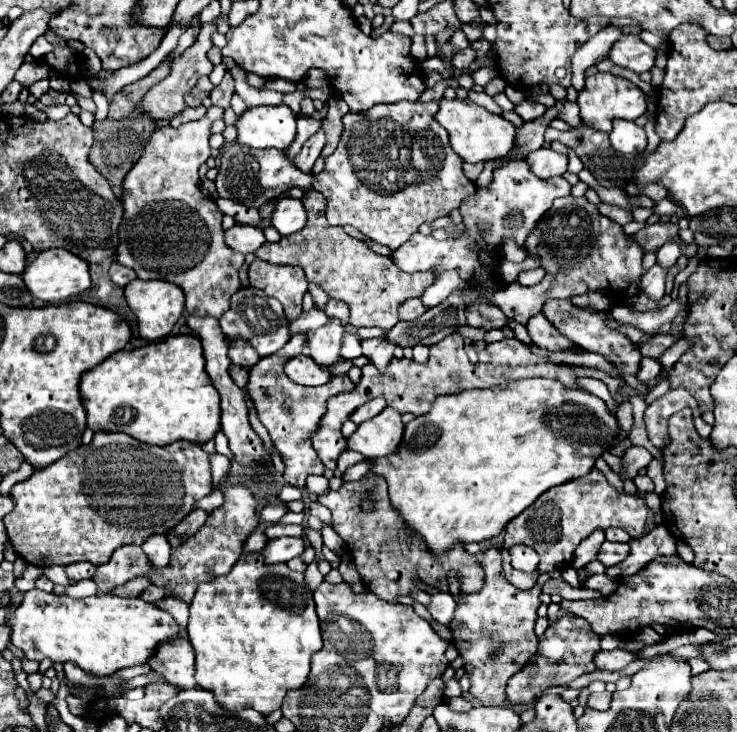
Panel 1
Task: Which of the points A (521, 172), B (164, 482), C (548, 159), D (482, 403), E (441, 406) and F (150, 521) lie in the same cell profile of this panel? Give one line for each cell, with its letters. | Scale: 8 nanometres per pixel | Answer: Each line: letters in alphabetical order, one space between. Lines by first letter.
A
B F
C
D E

